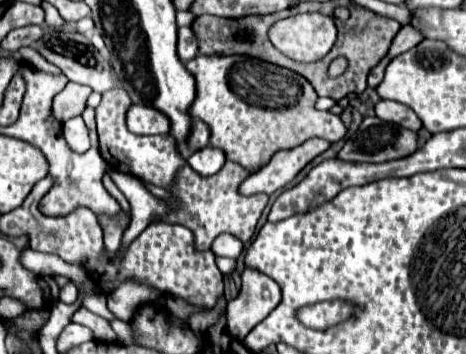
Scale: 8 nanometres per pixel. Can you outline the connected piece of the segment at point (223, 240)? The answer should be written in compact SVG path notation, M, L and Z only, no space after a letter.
M219 235L211 251L219 257L239 257L243 251L243 243L239 243L239 239L231 235Z

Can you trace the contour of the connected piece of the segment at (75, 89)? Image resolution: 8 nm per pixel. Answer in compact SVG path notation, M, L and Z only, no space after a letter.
M67 83L61 93L55 95L53 99L53 113L59 117L59 121L69 121L71 117L77 117L85 109L85 101L91 95L91 89L87 85L79 83Z

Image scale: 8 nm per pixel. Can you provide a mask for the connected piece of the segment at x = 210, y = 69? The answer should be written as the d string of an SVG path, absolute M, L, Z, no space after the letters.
M197 55L195 59L187 61L185 67L195 77L197 83L197 95L189 107L189 115L193 119L201 119L203 123L207 123L211 129L211 145L221 149L227 161L239 163L249 173L255 173L263 165L267 165L271 155L277 153L279 149L293 149L311 137L321 137L333 143L339 141L347 131L337 115L329 111L317 111L313 107L317 99L315 89L305 77L289 69L263 63L259 59L251 59L245 55L211 55L211 57Z

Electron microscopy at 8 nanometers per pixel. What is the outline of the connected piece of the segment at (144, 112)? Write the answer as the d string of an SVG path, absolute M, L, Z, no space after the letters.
M131 105L125 115L125 123L135 135L163 135L171 131L169 117L149 105Z

